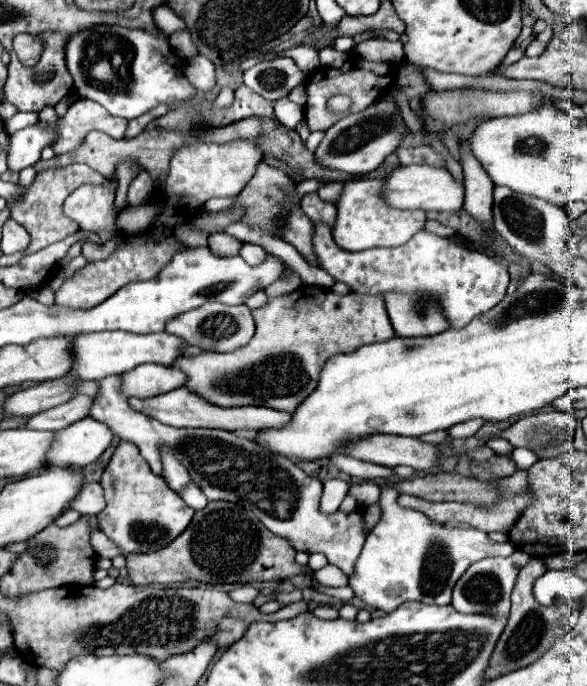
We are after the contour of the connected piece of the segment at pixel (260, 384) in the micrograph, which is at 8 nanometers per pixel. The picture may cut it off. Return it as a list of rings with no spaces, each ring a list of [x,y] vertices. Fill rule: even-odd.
[[[302,285],[300,289],[282,295],[270,297],[266,305],[252,311],[256,321],[256,333],[252,341],[240,349],[228,353],[212,353],[204,351],[192,357],[178,357],[170,367],[180,369],[186,373],[184,387],[206,399],[216,407],[244,407],[244,405],[258,405],[270,407],[276,411],[292,413],[304,397],[308,397],[316,383],[322,365],[336,353],[348,353],[364,343],[374,343],[382,339],[390,339],[394,335],[386,307],[384,295],[364,295],[364,293],[348,293],[338,295],[332,289]]]

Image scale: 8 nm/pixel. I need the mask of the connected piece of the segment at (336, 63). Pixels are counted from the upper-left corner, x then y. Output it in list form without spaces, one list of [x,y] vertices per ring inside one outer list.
[[[334,47],[320,49],[320,63],[324,67],[340,67],[340,65],[344,65],[344,59],[348,59],[348,55],[336,51]]]

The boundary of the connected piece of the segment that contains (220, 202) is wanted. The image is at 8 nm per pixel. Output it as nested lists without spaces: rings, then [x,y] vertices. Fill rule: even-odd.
[[[236,197],[212,198],[205,203],[205,208],[208,212],[219,212],[230,207],[235,200]]]

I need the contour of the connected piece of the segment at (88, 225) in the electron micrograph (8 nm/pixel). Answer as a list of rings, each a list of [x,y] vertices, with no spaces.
[[[84,185],[84,187],[78,187],[64,203],[64,213],[74,219],[80,229],[92,229],[92,231],[98,231],[98,235],[102,237],[102,241],[108,241],[110,237],[116,235],[116,225],[114,225],[114,219],[116,219],[116,213],[112,209],[114,205],[114,191],[108,189],[108,187],[100,187],[100,185]]]

